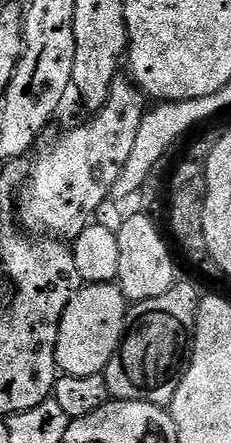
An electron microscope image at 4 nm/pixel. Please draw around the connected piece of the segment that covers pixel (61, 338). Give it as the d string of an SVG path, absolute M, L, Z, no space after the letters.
M89 284L78 289L57 325L57 364L65 374L100 374L121 345L127 329L127 299L116 284Z

